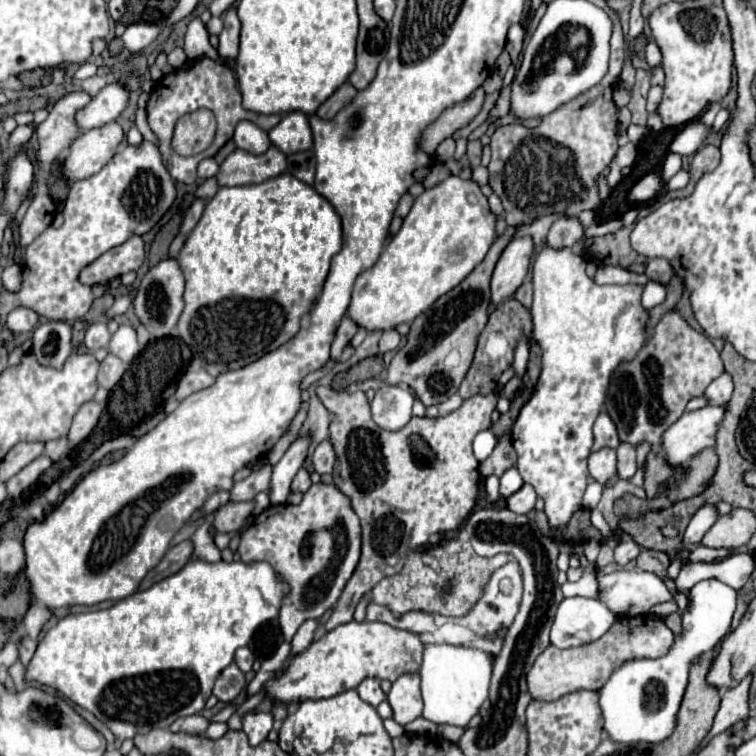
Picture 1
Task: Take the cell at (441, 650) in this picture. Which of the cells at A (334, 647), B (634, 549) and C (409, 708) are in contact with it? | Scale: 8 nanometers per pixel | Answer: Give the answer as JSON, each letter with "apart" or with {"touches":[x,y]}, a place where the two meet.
{"A":{"touches":[421,658]},"B":"apart","C":{"touches":[420,693]}}

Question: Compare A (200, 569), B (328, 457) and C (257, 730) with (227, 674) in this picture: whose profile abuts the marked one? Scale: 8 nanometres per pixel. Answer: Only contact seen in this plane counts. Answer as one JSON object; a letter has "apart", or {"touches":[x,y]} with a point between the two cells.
{"A":{"touches":[218,675]},"B":"apart","C":"apart"}

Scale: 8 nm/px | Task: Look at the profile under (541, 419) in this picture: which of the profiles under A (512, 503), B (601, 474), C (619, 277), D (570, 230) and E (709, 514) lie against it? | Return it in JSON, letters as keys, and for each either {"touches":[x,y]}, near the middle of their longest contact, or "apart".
{"A":{"touches":[533,488]},"B":{"touches":[587,464]},"C":{"touches":[616,283]},"D":{"touches":[555,248]},"E":"apart"}

